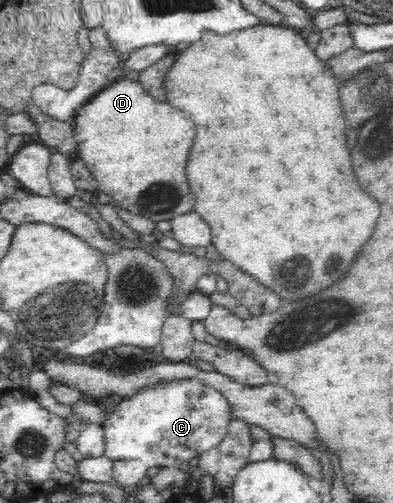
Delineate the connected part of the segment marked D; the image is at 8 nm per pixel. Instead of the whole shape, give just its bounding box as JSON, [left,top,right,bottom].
[70,78,194,223]

